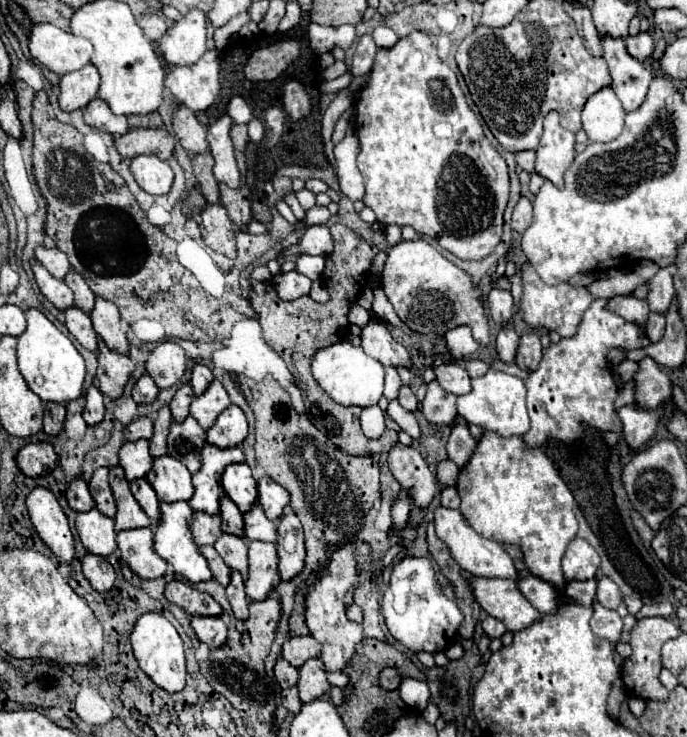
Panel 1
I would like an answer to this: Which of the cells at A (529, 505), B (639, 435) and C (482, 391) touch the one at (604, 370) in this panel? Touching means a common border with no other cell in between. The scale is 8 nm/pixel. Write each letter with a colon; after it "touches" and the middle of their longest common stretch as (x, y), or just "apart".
A: touches (529, 444)
B: touches (620, 421)
C: touches (526, 408)

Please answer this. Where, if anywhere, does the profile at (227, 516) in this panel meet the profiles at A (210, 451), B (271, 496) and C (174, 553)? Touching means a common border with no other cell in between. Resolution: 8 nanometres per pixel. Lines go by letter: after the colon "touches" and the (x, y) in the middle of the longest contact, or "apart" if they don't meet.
A: touches (219, 503)
B: apart
C: apart

